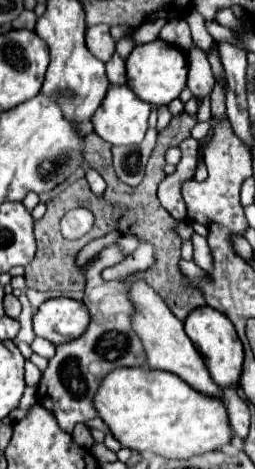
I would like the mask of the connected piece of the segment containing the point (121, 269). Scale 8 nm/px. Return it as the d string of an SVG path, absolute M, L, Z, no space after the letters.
M142 241L138 245L138 249L130 255L130 259L126 257L124 261L120 261L118 265L114 267L108 267L102 271L102 279L104 281L112 281L112 279L124 279L128 273L134 273L134 271L144 271L148 267L152 267L154 263L154 253L152 253L152 245Z

